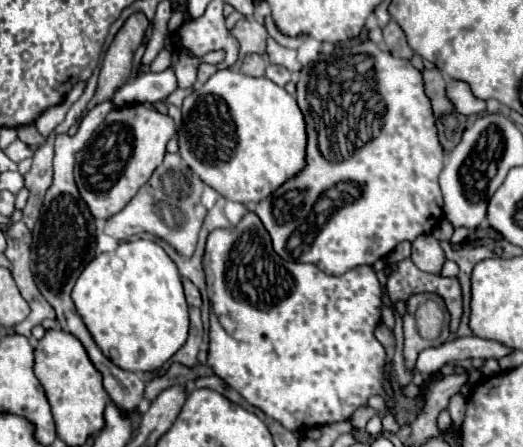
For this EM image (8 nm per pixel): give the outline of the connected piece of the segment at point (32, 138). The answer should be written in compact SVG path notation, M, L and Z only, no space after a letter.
M34 124L17 128L17 136L28 146L39 147L46 142L46 138L40 135Z

